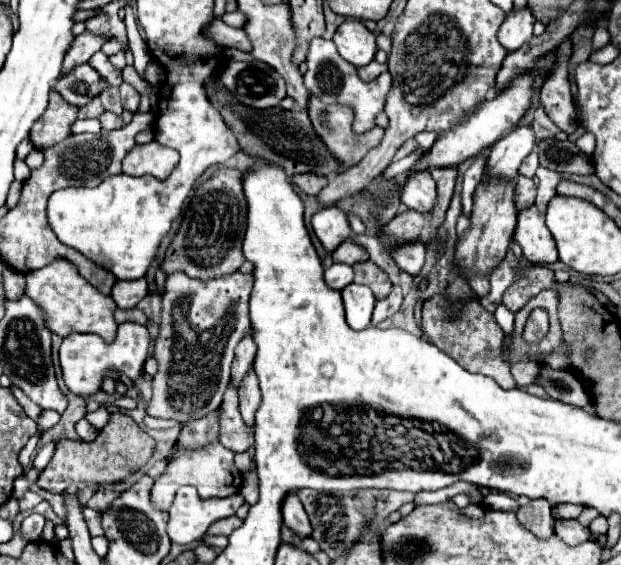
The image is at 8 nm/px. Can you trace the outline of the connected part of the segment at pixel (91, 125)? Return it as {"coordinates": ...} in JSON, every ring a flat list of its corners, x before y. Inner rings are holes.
{"coordinates":[[76,119,74,125,72,125,72,133,102,133,102,127,100,127,100,121,98,119]]}

